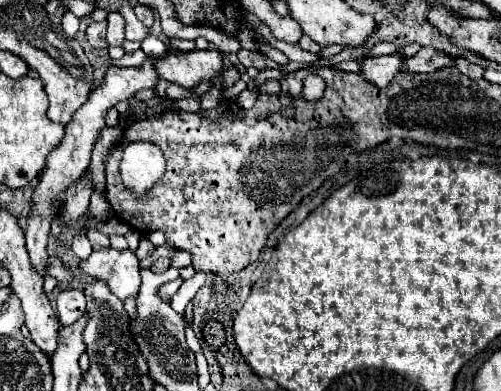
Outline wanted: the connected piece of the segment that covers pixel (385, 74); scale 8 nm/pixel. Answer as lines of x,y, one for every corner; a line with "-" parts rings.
389,54
389,56
377,56
377,58
363,58
359,62
359,76
369,82
375,84
379,88
385,88
395,74
399,74
403,56
397,54

